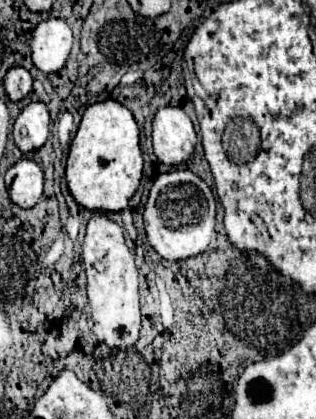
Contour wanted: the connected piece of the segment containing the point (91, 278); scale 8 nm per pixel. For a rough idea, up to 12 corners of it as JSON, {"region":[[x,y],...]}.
{"region":[[94,213],[82,241],[94,335],[138,341],[140,295],[122,227]]}

